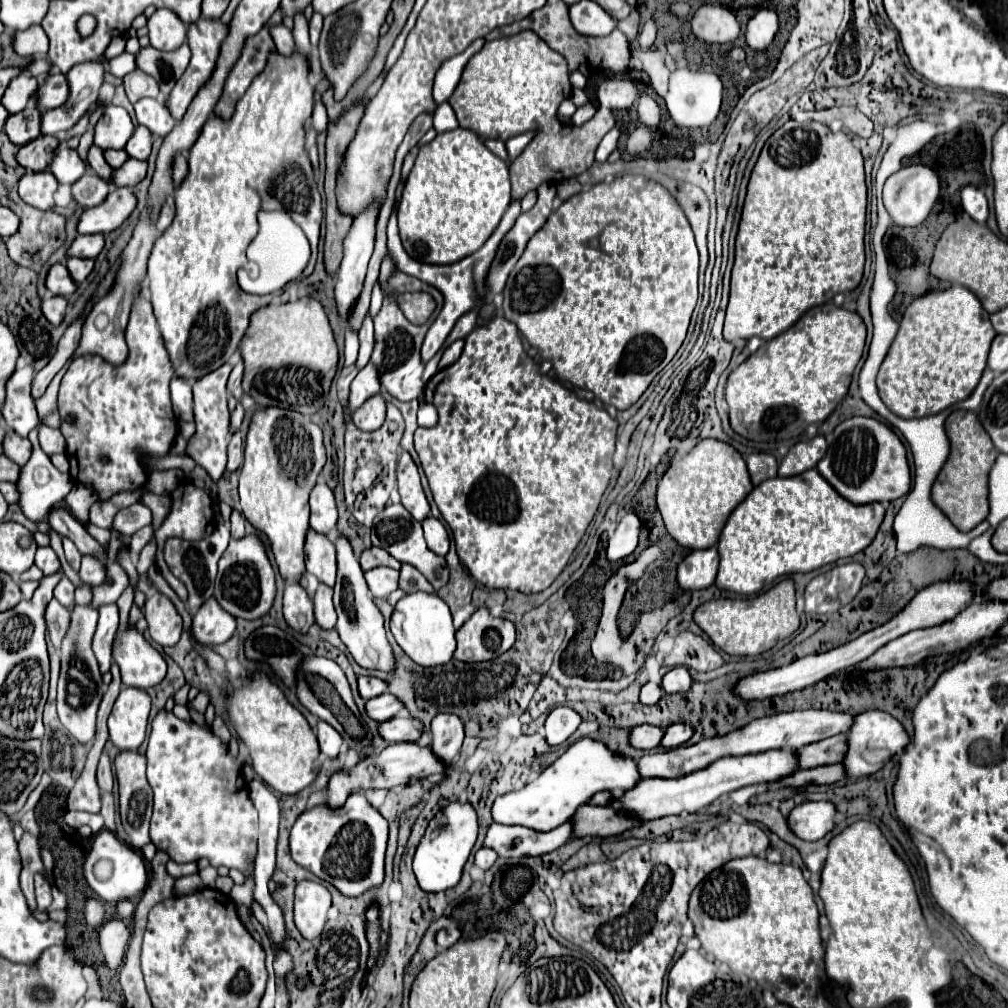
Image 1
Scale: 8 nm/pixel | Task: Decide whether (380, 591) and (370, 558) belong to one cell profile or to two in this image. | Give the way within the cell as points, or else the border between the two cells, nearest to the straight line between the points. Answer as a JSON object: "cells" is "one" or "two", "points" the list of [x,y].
{"cells":"two","points":[[364,572],[369,571],[370,569],[375,569],[379,566],[386,566],[391,567],[395,570],[399,570]]}

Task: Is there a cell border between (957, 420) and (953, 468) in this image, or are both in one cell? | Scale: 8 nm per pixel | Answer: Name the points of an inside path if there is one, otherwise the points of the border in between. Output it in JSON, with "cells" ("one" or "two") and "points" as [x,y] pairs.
{"cells":"one","points":[[955,433]]}

